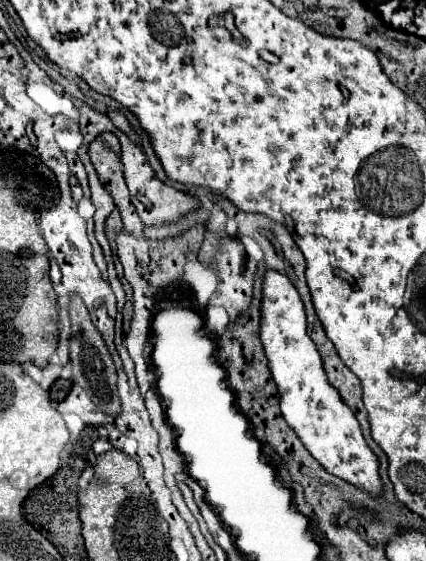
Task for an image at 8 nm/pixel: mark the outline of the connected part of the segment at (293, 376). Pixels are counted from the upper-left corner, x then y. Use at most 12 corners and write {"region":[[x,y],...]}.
{"region":[[268,269],[260,339],[284,419],[378,495],[378,457],[324,375],[298,291]]}

